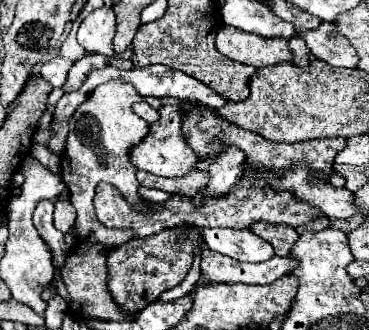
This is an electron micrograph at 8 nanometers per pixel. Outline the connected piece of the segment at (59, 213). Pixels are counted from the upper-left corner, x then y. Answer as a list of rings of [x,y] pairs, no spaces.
[[[66,201],[54,203],[54,227],[56,229],[60,229],[62,233],[68,233],[74,219],[76,219],[76,211],[70,203],[66,203]]]

